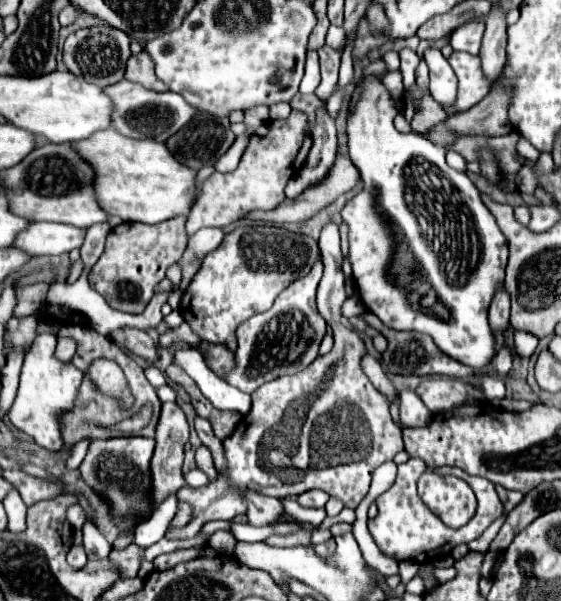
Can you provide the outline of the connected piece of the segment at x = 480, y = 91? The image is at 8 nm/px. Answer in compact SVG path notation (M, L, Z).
M452 52L448 62L458 76L458 102L454 104L454 110L446 110L446 112L454 114L454 112L470 110L490 92L490 84L482 76L480 58L470 56L466 52Z

